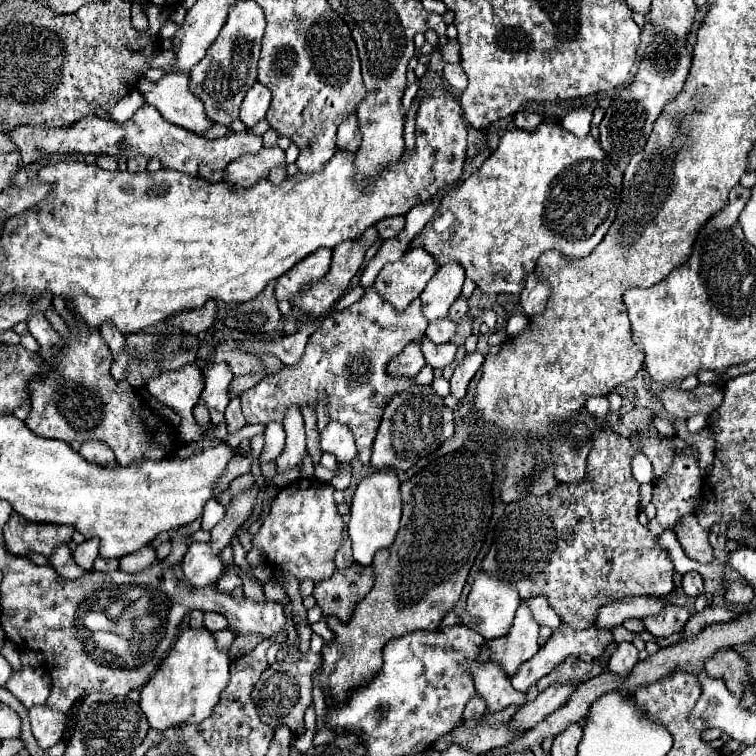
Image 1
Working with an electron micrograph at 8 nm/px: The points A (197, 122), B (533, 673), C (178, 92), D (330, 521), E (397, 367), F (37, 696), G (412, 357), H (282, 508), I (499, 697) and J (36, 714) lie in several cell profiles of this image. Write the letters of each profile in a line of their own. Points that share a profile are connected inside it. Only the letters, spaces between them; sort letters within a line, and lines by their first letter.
A C
B
D H
E G
F
I
J

